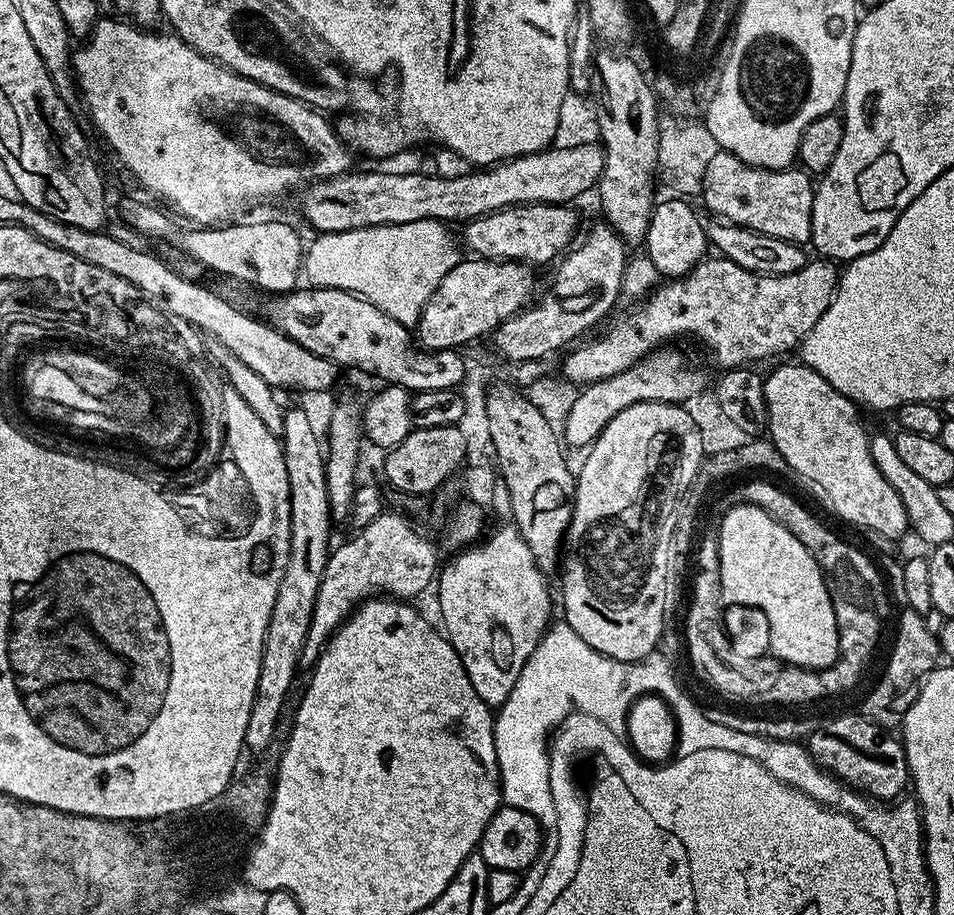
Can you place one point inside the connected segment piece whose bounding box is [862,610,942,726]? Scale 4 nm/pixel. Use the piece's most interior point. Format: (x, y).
(914, 653)

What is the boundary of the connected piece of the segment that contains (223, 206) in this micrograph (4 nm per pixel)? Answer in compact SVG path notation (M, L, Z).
M100 18L97 19L95 28L92 29L90 35L87 37L86 43L88 45L85 48L77 47L74 52L74 84L78 89L79 95L80 92L84 95L84 104L88 107L88 112L92 115L92 124L94 127L100 131L100 136L105 140L106 143L112 147L112 152L114 155L120 159L120 164L125 168L126 171L129 172L130 175L133 176L134 179L137 180L138 183L141 184L142 187L145 188L148 192L153 192L154 195L157 196L160 200L165 200L167 207L171 209L173 213L177 217L183 218L185 216L188 219L188 222L191 222L196 226L221 226L227 225L229 221L233 218L240 218L243 212L248 212L252 207L255 206L259 200L272 200L275 196L280 196L283 192L292 192L295 193L297 190L303 189L305 186L316 183L317 180L328 180L332 176L341 176L343 172L349 171L353 167L352 164L352 156L353 153L350 151L349 145L345 143L343 139L337 134L337 131L334 128L331 128L328 125L329 117L325 115L325 113L312 108L308 104L303 104L301 100L295 100L294 98L290 98L286 94L282 94L281 92L275 92L274 90L270 90L266 86L262 86L258 82L254 82L250 78L246 78L245 76L239 76L236 72L231 72L229 68L224 68L221 64L217 64L215 60L210 59L209 56L204 56L198 50L194 50L191 46L185 42L185 40L181 40L179 36L173 34L171 31L165 30L165 32L152 32L156 30L145 30L143 27L137 26L135 23L129 22L124 18Z

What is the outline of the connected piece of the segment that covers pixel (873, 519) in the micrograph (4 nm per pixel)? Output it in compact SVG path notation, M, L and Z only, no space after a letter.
M803 362L780 364L772 373L763 377L766 410L768 411L767 435L772 445L786 458L789 469L797 472L804 480L809 480L814 487L832 503L832 508L844 520L857 524L860 530L877 531L893 538L900 538L909 531L906 506L898 498L898 490L882 478L882 470L874 466L874 458L868 449L869 433L864 433L860 425L857 405L847 400L841 392L834 390L822 374L808 368Z

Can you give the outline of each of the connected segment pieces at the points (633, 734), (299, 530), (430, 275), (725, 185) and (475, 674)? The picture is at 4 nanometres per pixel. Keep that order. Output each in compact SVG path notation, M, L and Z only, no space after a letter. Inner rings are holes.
M644 688L644 692L636 692L636 696L624 704L624 724L624 748L632 752L636 764L651 772L661 772L680 761L680 748L684 748L684 731L690 726L678 701L663 691Z
M292 408L284 412L285 430L282 437L282 447L284 450L284 461L286 462L286 478L290 482L290 554L288 555L288 561L286 562L286 570L282 574L282 582L278 586L278 598L274 598L274 610L270 614L270 622L268 623L268 629L266 630L266 638L264 639L264 653L262 654L262 662L260 663L260 669L258 670L258 686L256 687L256 693L254 694L254 702L250 706L250 722L246 722L246 734L244 735L245 749L250 753L258 752L258 754L264 754L267 748L271 744L271 739L274 738L274 734L281 727L280 715L284 712L284 703L288 700L288 691L292 688L292 683L296 680L296 672L298 673L298 665L300 663L300 655L302 654L302 646L306 642L306 630L310 630L310 618L314 614L314 598L318 598L318 586L322 586L322 574L326 570L326 562L330 555L330 543L328 539L332 536L332 523L334 523L334 517L332 515L332 503L329 500L329 494L326 490L326 470L324 469L324 461L326 459L325 449L322 447L322 440L316 437L316 428L312 425L312 420L303 412L300 408Z
M422 219L418 222L387 224L386 226L359 228L354 231L326 232L305 249L302 261L303 275L313 287L342 289L363 297L378 306L388 317L415 327L431 294L450 269L459 263L460 254L447 228L439 220Z
M719 150L706 165L703 194L704 204L713 217L767 236L777 236L791 244L804 246L811 241L814 180L799 167L755 168L733 152Z
M515 526L500 528L492 537L457 551L448 565L438 572L436 596L440 599L440 620L442 631L448 637L452 648L458 654L466 674L470 678L470 686L489 706L499 706L510 698L510 690L514 690L514 682L518 682L518 674L522 674L522 666L534 654L538 642L544 637L549 627L548 615L552 612L552 600L548 597L548 584L545 573L534 562L534 554L530 554L530 546L522 538Z

